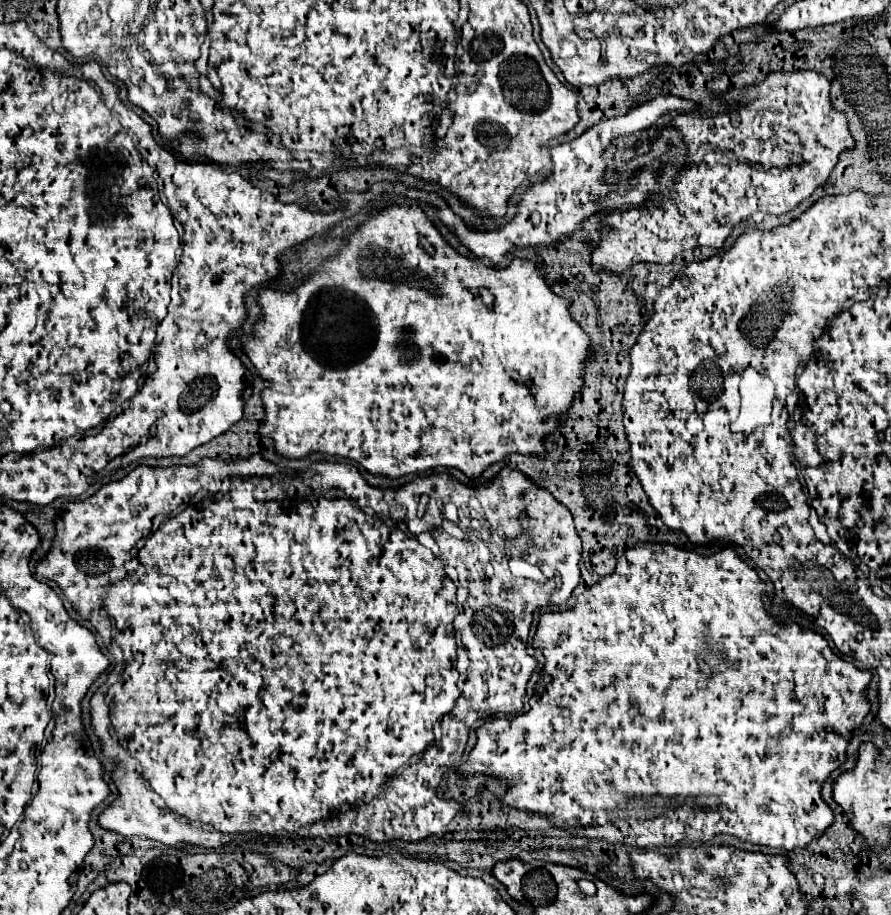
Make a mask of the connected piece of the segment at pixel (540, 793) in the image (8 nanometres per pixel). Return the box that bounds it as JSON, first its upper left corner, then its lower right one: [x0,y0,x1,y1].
[459,542,871,850]

